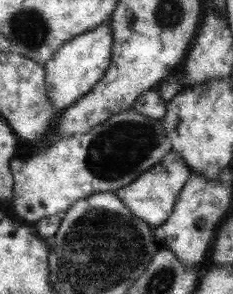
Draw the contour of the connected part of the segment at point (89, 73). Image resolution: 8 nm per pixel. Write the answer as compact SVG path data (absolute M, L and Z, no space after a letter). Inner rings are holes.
M107 20L99 24L97 28L63 43L55 51L53 57L42 64L45 68L45 90L55 110L62 112L67 109L103 78L111 61L111 47L113 47L113 36L111 36L109 20Z

